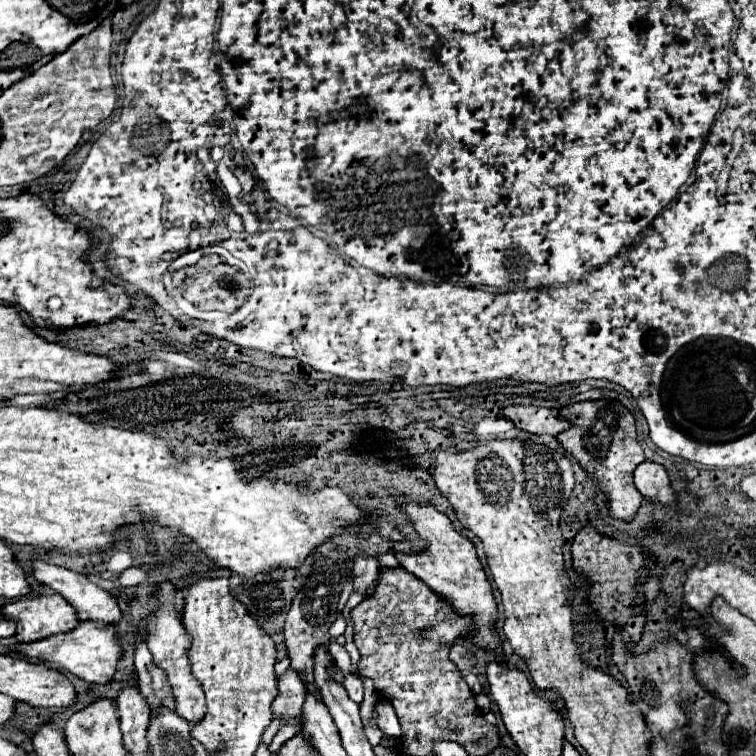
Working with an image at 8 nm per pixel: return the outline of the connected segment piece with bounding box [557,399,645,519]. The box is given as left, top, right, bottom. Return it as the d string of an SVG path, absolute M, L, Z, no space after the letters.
M597 399L567 405L559 415L571 421L571 427L557 435L559 443L601 483L601 489L609 495L611 515L617 519L631 519L641 505L641 493L633 483L633 471L645 461L645 455L637 441L635 419L629 409L615 399Z

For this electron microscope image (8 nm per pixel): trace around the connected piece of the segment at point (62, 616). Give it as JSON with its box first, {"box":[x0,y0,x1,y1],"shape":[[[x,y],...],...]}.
{"box":[1,595,77,643],"shape":[[[35,595],[35,597],[21,597],[15,601],[9,601],[1,607],[3,617],[9,617],[17,625],[15,639],[19,643],[29,643],[37,639],[45,639],[55,633],[71,631],[77,625],[75,609],[61,597],[61,595]]]}

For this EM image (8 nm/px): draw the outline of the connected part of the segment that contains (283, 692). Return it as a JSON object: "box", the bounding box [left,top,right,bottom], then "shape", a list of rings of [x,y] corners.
{"box":[273,669,305,723],"shape":[[[287,669],[279,679],[277,679],[279,695],[273,701],[273,715],[281,715],[283,723],[287,723],[291,717],[301,715],[301,705],[305,701],[305,687],[293,669]]]}

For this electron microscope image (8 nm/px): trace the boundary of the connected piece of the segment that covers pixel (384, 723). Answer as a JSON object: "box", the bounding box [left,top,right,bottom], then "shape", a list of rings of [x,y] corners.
{"box":[375,701,401,737],"shape":[[[377,701],[375,709],[379,713],[379,729],[387,735],[387,737],[399,737],[401,735],[401,727],[397,721],[397,715],[393,711],[393,707],[389,705],[389,701]]]}

